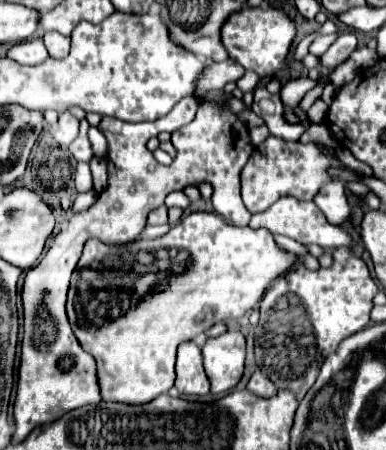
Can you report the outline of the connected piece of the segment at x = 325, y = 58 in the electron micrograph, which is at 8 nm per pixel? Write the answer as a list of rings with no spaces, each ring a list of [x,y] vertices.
[[[343,32],[339,34],[339,38],[335,40],[335,44],[331,44],[331,48],[319,58],[323,68],[335,68],[341,62],[345,62],[349,58],[349,54],[357,48],[357,36],[353,32]]]

